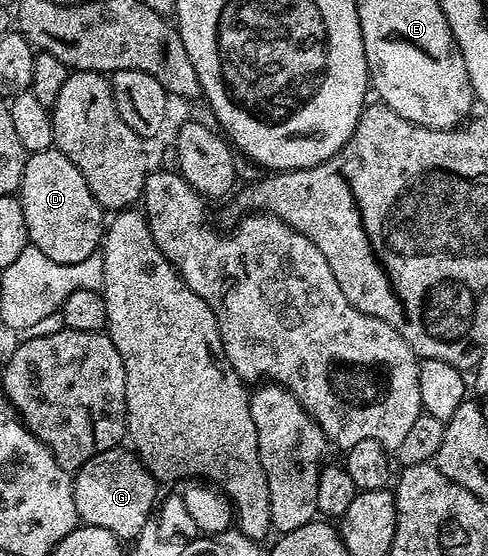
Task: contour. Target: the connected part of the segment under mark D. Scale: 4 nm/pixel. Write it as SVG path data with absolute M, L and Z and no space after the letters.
M57 149L36 151L27 158L20 188L28 237L40 252L60 263L84 261L99 250L104 238L104 212L92 197L84 173Z

